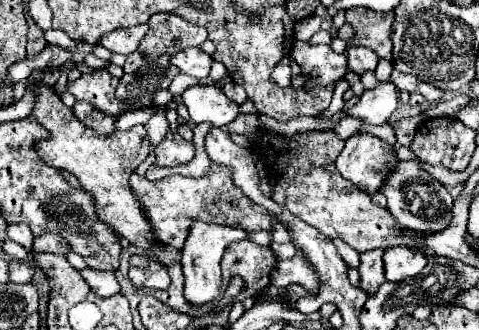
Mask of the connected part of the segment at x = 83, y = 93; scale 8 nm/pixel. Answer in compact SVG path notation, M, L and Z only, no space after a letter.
M98 69L92 75L82 75L78 81L68 83L68 91L76 99L88 101L94 107L102 109L104 113L110 113L110 115L116 117L118 113L122 115L122 111L126 109L124 103L118 101L115 97L118 83L118 77L111 75L108 71L104 71L104 69Z

